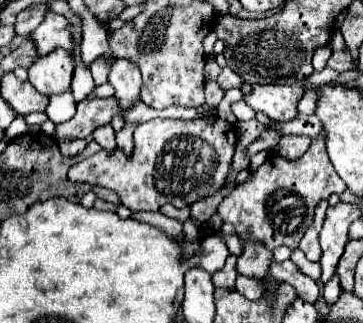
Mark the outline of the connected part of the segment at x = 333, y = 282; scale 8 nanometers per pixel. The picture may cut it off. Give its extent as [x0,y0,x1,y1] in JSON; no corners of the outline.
[322,273,342,306]

